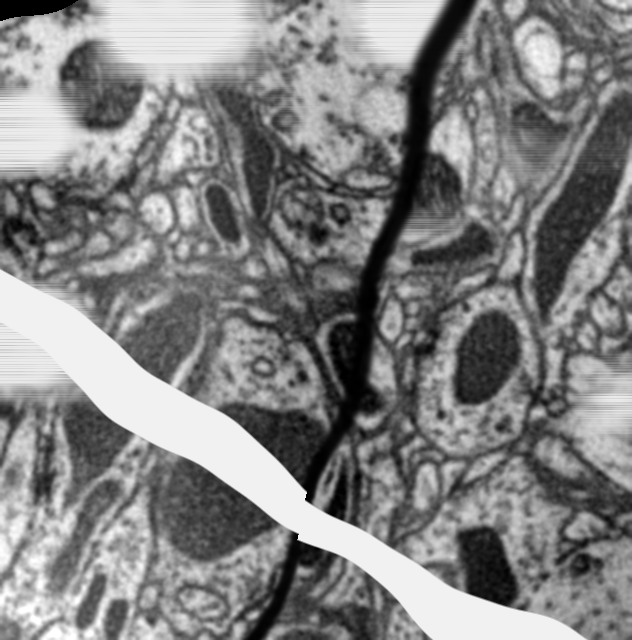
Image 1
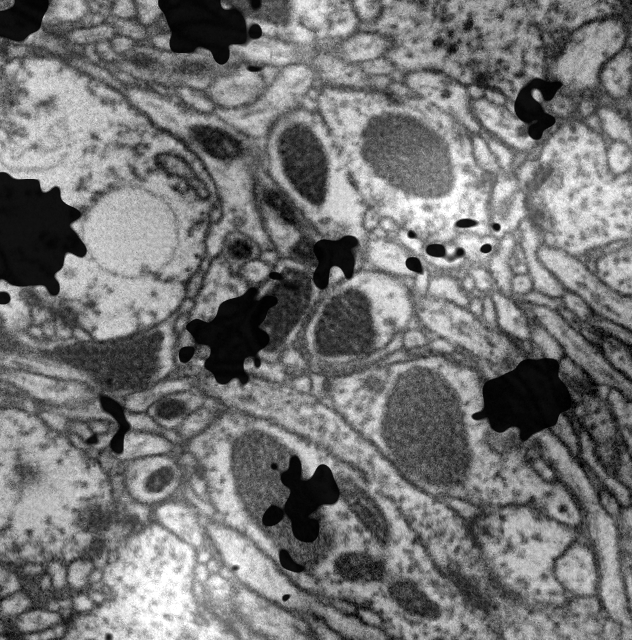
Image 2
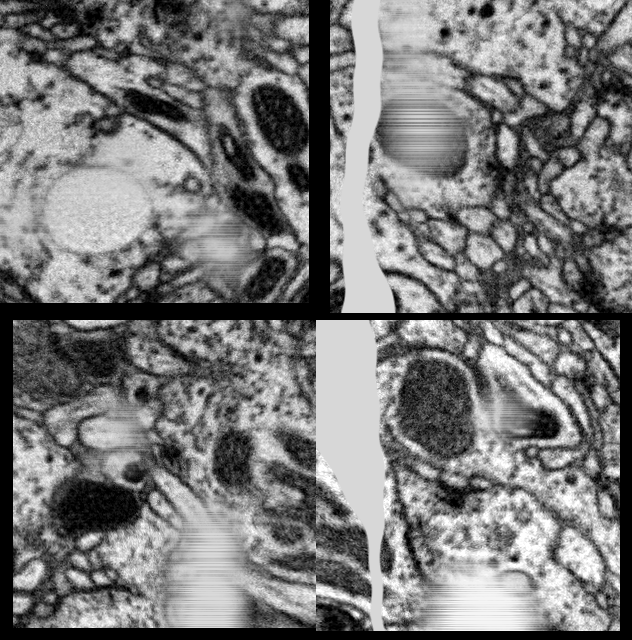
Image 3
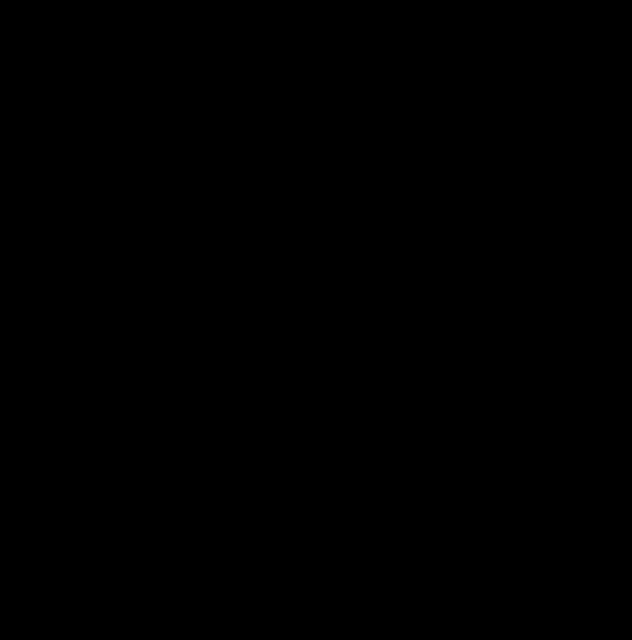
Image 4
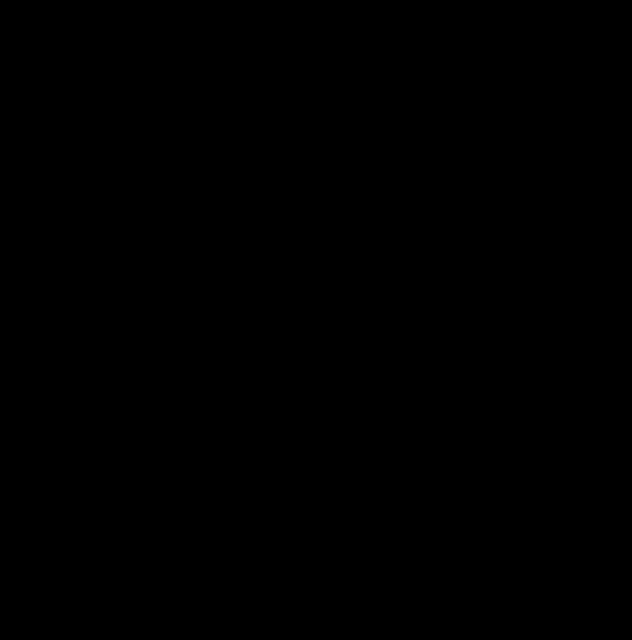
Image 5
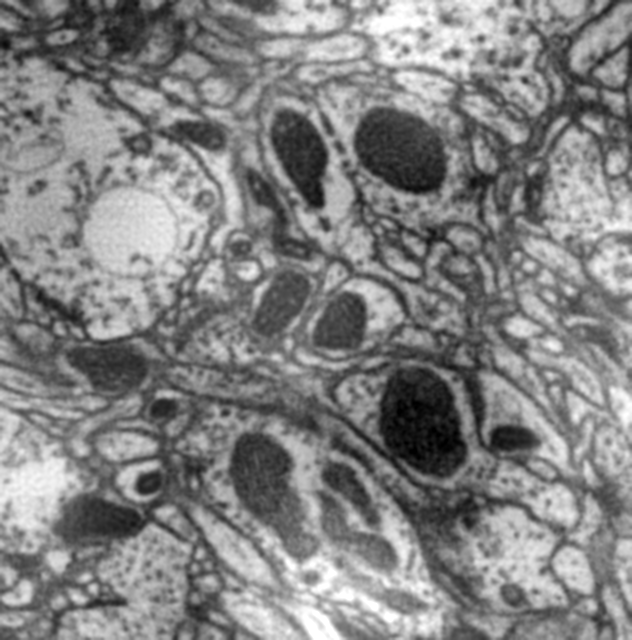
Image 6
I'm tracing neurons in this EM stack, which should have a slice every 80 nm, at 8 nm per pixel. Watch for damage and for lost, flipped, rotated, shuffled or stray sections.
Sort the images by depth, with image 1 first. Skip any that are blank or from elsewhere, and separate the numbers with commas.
1, 2, 6, 3

